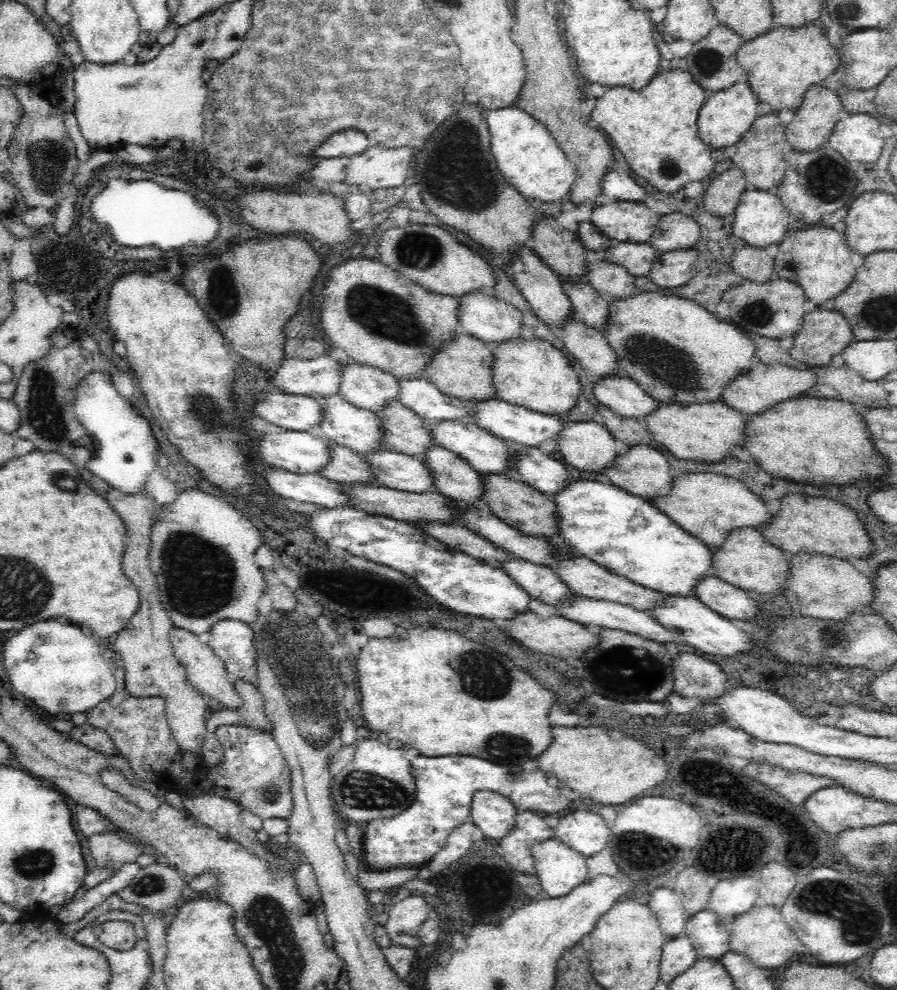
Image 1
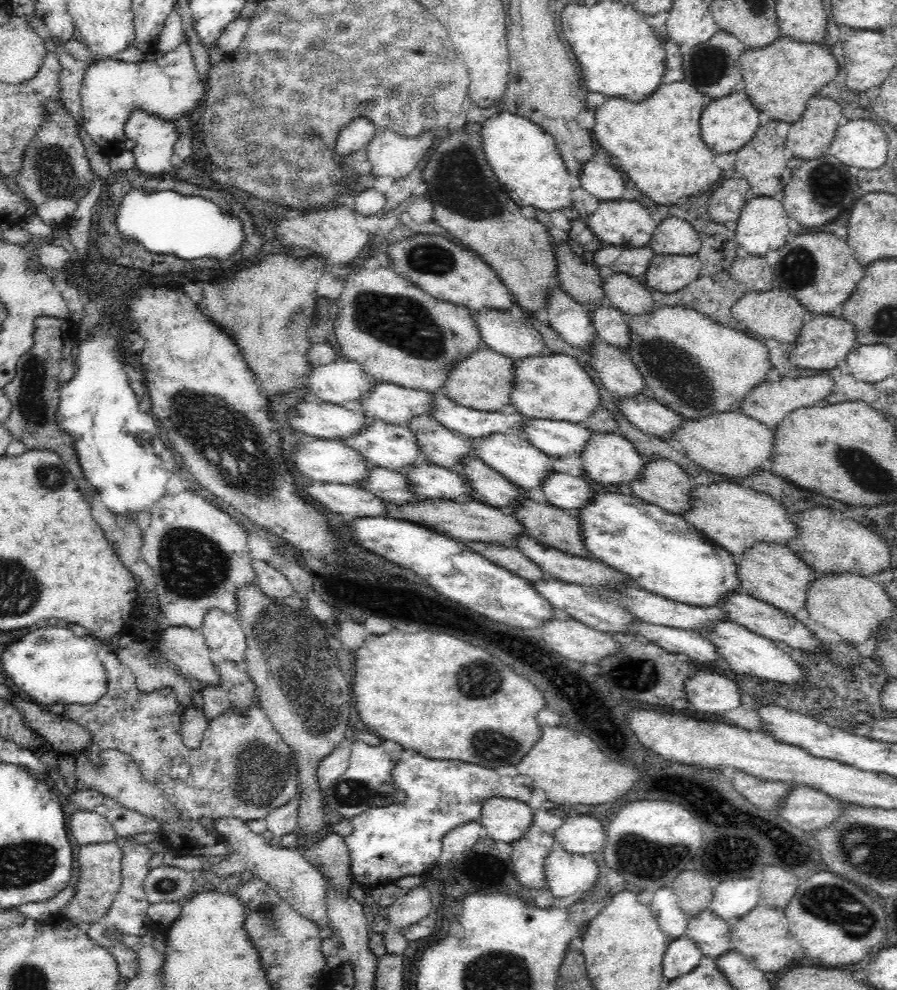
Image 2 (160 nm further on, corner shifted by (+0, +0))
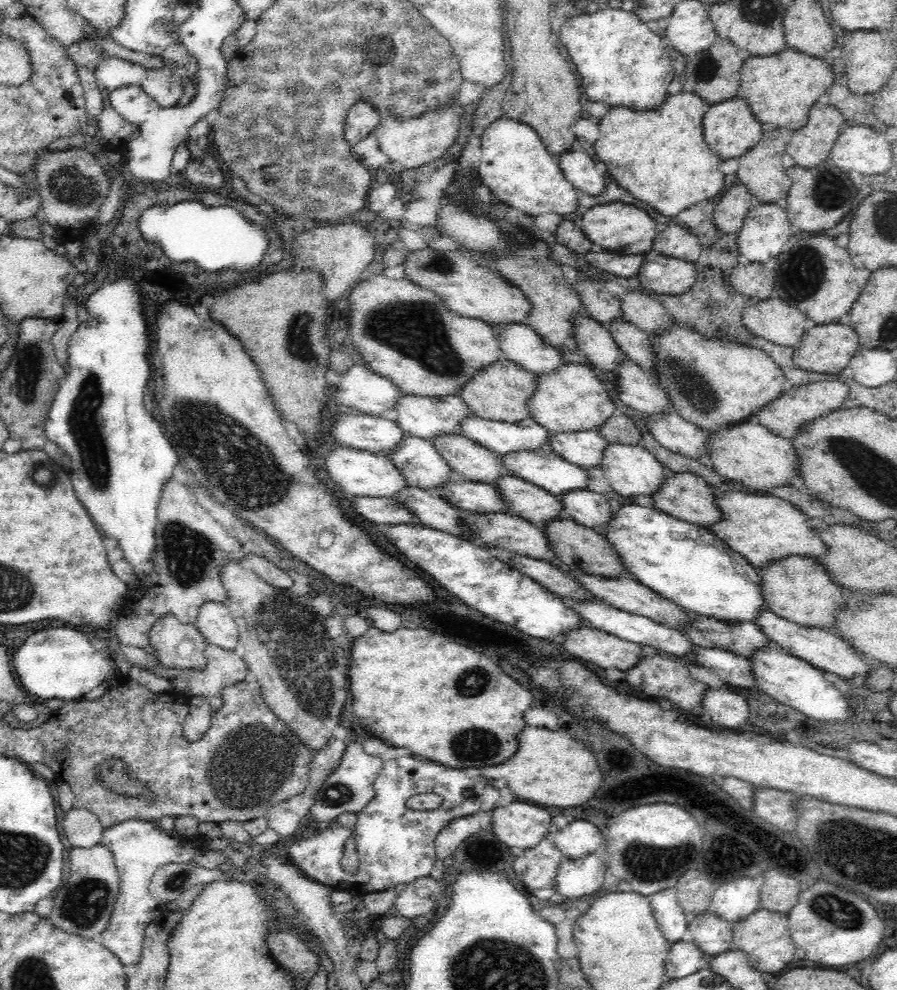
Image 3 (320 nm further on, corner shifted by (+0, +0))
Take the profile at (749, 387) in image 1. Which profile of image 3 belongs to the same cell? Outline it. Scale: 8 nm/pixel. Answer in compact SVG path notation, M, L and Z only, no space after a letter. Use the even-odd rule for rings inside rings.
M844 379L834 380L834 382L814 382L808 386L800 386L800 388L789 386L780 395L780 398L770 402L760 412L757 412L755 421L765 426L774 435L794 440L804 425L840 409L842 403L848 398L848 393L848 381Z

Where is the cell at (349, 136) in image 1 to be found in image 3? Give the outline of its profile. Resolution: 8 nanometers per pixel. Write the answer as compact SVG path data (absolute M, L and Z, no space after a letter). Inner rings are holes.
M356 101L348 110L345 120L345 139L349 146L360 142L369 132L375 130L382 116L369 102Z

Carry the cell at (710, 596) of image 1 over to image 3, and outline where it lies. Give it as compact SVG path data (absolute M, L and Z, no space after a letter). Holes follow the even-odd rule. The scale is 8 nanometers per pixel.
M769 609L762 611L755 622L760 625L763 632L772 641L776 642L778 646L786 648L790 655L805 660L822 672L828 671L828 673L842 677L842 679L852 680L858 678L858 676L866 676L867 678L872 675L874 668L870 663L867 663L865 658L857 654L858 650L855 650L853 646L850 646L846 640L835 632L821 628L798 626L784 618L780 618L780 616L776 616Z

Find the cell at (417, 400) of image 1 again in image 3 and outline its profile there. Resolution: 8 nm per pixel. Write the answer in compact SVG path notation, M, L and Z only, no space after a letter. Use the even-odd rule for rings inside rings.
M466 417L462 434L490 449L500 457L508 453L549 448L550 432L531 417L519 423L496 422L488 419Z

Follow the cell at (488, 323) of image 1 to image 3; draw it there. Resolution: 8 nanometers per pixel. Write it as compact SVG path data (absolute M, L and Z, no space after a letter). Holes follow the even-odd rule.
M528 324L493 327L504 358L532 372L536 377L555 373L564 363L561 350L545 343Z

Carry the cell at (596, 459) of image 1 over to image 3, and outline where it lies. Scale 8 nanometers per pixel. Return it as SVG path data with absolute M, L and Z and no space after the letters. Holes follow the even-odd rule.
M612 443L606 447L600 468L604 470L604 478L620 496L653 496L666 480L665 466L644 447L640 445L625 445L624 443Z

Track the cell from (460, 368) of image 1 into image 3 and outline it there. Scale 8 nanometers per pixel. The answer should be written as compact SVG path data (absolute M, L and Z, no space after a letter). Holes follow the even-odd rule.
M506 358L493 362L465 384L460 398L478 418L496 422L519 423L530 417L528 401L538 390L536 376Z

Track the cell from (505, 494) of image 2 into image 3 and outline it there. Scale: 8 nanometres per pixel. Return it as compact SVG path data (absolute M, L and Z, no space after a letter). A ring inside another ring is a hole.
M506 475L494 485L499 488L512 514L538 527L545 527L554 519L566 518L560 497L523 478Z

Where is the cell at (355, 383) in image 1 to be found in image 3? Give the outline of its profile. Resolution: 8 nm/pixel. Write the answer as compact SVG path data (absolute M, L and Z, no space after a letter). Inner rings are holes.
M404 395L397 401L395 410L398 414L397 423L406 434L430 441L440 435L462 435L463 420L466 417L474 416L474 412L471 412L462 398L456 396L420 398L413 395Z

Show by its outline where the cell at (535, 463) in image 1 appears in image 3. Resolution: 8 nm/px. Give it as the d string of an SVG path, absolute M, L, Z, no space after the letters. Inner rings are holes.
M590 489L575 490L562 496L563 514L584 527L602 531L612 519L613 512L607 495Z

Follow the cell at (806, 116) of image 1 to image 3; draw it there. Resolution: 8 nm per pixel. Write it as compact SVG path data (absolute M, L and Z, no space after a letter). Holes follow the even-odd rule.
M816 101L806 126L792 133L785 154L792 157L796 166L805 169L820 166L828 160L843 124L842 113L836 107Z

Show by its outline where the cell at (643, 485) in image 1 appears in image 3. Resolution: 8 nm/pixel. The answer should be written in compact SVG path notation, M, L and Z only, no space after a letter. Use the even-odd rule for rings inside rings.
M685 472L666 478L661 489L656 494L653 494L653 498L656 508L661 512L679 518L684 522L698 525L702 529L709 529L710 526L720 524L724 520L719 506L715 503L718 496L715 496L713 488L697 474Z

